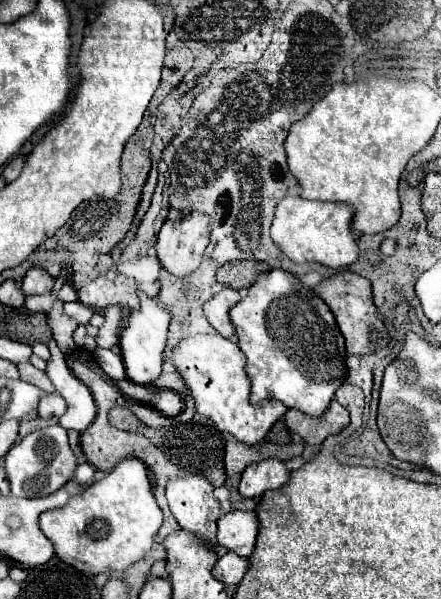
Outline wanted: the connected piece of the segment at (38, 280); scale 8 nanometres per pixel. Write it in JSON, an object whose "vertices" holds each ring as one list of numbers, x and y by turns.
{"vertices":[[29,268,25,278,23,278,23,284,21,284,21,290,31,296,31,294,49,294,53,290,53,284,55,284,55,278,43,270,43,268]]}

